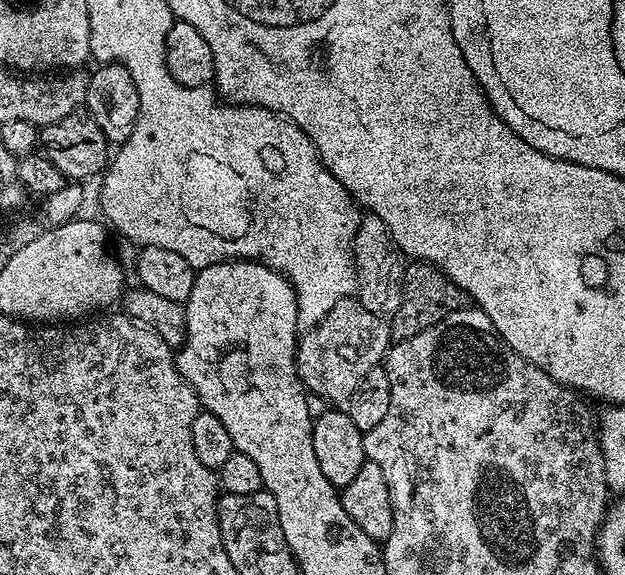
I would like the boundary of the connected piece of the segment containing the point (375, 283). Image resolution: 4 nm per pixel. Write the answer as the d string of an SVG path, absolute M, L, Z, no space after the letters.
M365 213L354 232L352 251L356 261L356 292L362 308L381 316L391 316L404 295L404 267L406 256L392 238L388 226L378 216Z

